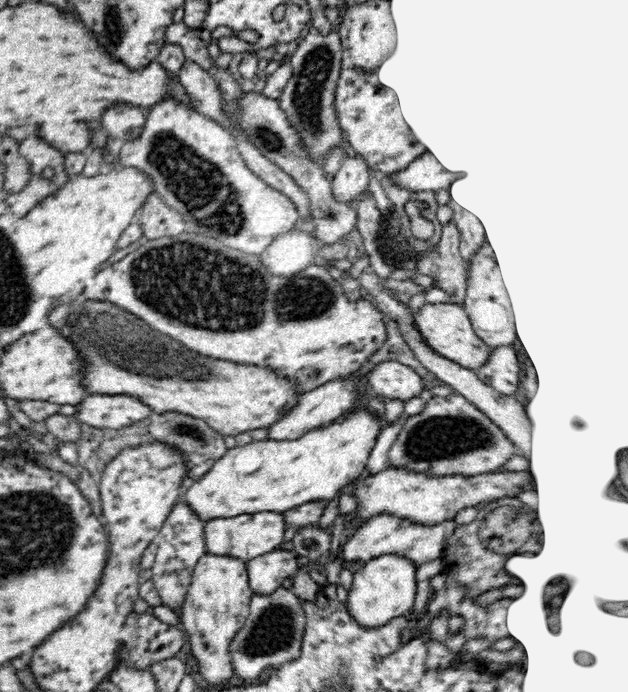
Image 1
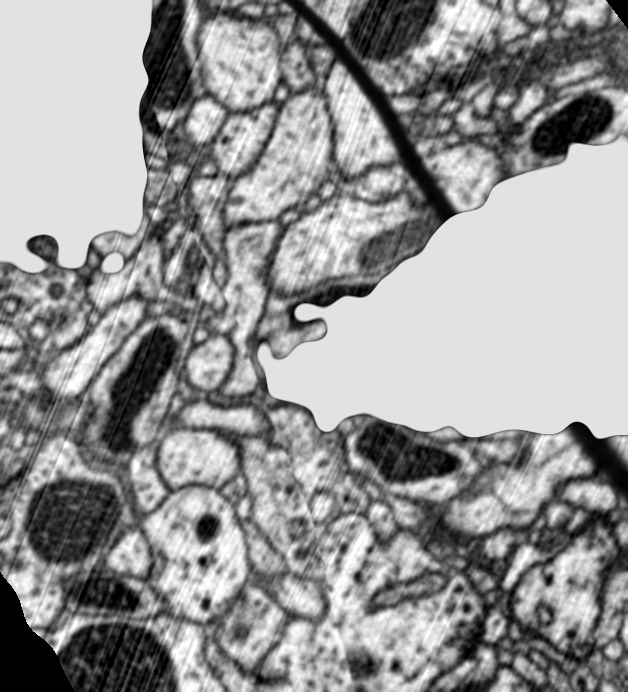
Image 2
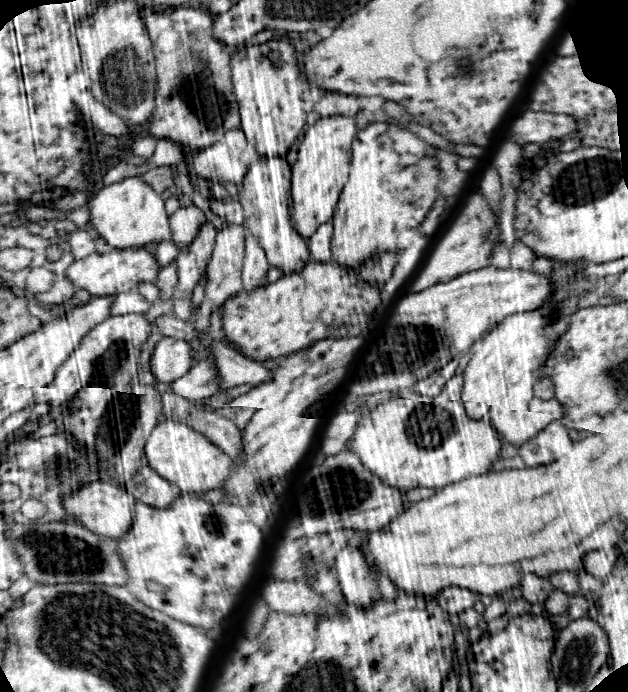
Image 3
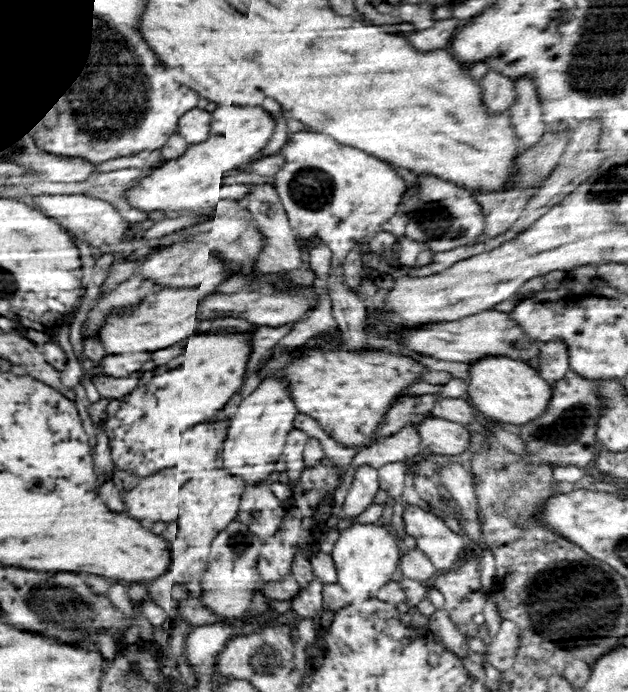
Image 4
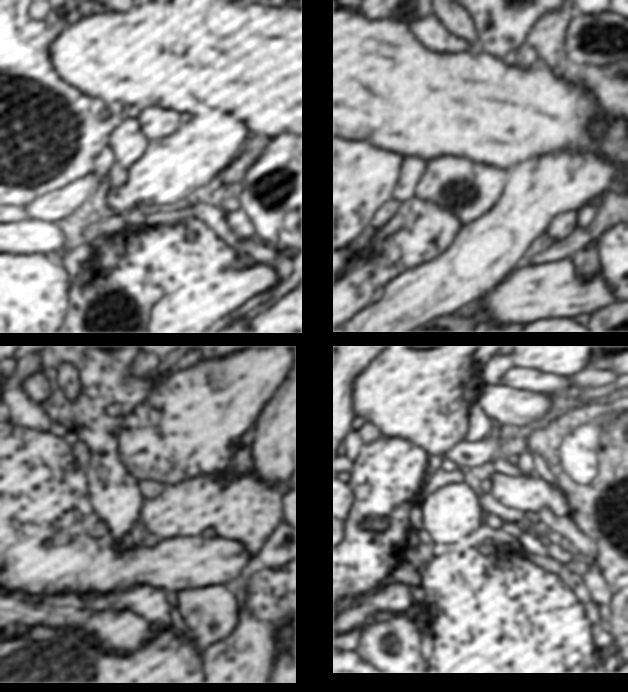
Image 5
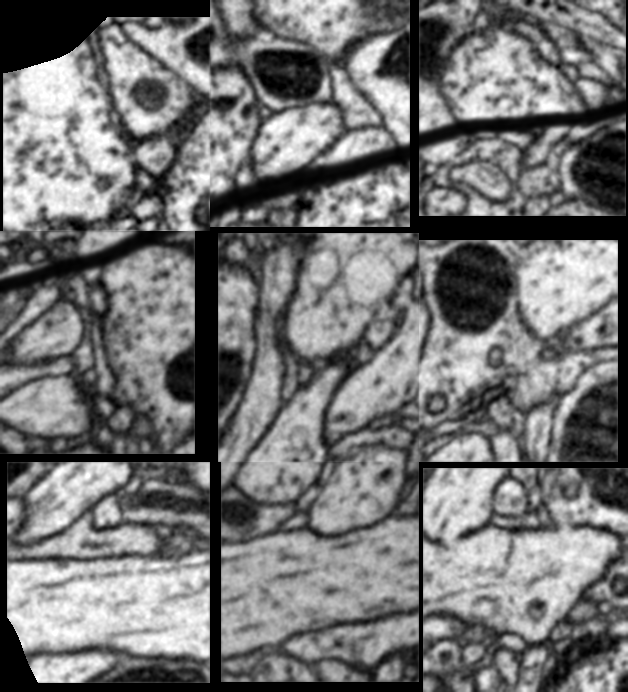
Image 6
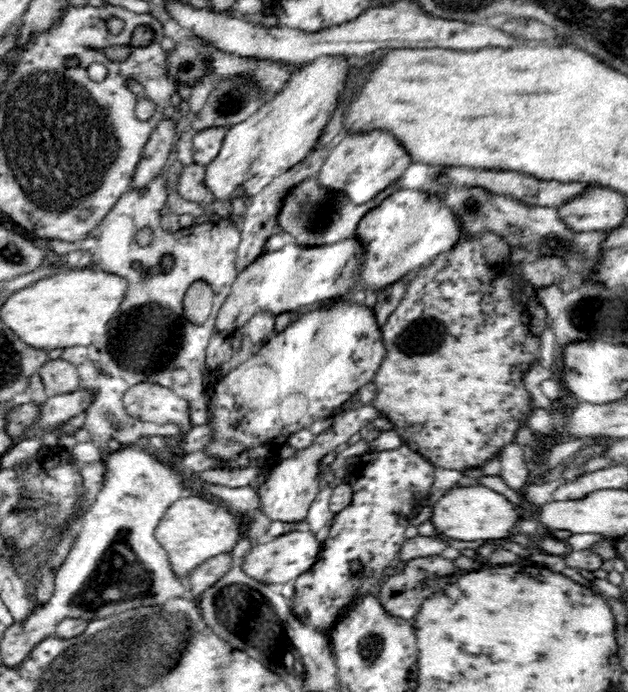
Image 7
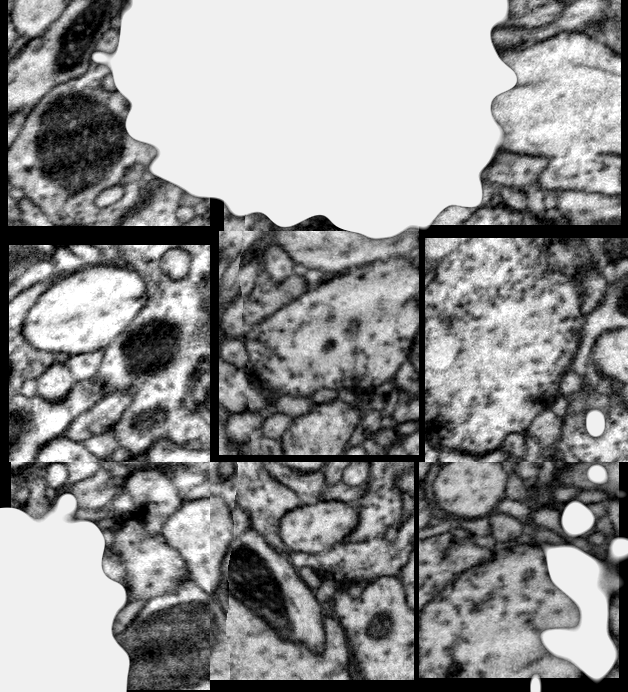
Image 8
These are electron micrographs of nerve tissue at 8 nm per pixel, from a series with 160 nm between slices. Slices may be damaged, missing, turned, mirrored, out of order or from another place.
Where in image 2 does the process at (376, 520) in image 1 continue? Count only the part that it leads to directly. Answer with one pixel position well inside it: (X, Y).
(110, 282)

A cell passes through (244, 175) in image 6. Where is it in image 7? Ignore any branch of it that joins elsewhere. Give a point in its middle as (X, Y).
(319, 516)

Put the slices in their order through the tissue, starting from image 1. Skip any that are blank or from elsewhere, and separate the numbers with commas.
1, 2, 3, 4, 5, 6, 7, 8

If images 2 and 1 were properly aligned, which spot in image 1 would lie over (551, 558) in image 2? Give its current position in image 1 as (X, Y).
(268, 22)

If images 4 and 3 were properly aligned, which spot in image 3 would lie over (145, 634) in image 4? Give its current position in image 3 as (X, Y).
(237, 26)

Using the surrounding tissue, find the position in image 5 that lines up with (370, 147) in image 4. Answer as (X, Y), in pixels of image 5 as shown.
(340, 134)

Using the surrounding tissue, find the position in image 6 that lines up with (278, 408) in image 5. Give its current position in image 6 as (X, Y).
(303, 260)

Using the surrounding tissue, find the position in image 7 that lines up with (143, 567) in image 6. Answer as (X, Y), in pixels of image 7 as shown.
(556, 168)

